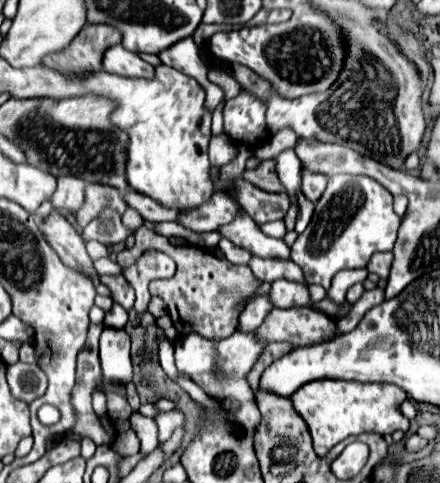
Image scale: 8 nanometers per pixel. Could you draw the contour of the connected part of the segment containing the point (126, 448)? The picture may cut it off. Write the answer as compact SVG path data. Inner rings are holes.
M128 430L124 434L118 434L116 440L114 440L114 450L120 454L120 456L132 456L140 450L140 440L136 436L134 430Z

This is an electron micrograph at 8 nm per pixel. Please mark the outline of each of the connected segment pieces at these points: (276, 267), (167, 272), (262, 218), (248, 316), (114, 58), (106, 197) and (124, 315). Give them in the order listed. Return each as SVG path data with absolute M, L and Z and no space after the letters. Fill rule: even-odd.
M252 258L250 262L252 266L252 272L254 272L254 278L260 280L260 282L274 282L274 280L280 280L280 278L286 278L286 280L294 280L294 282L304 282L304 276L302 276L302 270L294 264L294 262L284 262L284 260L264 260L264 258Z
M146 250L132 266L122 268L124 278L136 290L134 308L138 312L144 312L148 308L148 302L150 302L148 284L154 278L170 278L175 274L175 271L176 264L172 262L172 258L166 256L166 254L162 254L162 252L158 252L158 250Z
M242 178L234 180L234 190L240 206L246 210L246 214L256 222L272 222L272 220L284 220L292 200L288 194L270 194L264 192L250 182L244 182Z
M268 294L252 300L252 302L240 312L240 316L238 316L238 328L236 328L236 330L242 332L242 334L250 334L252 330L256 330L256 328L262 324L264 316L266 316L270 310L272 310L272 304L270 304L270 300L268 300Z
M120 44L104 52L102 68L110 74L118 74L124 78L154 78L154 66L138 58L134 52L124 50Z
M88 184L88 186L86 186L86 202L84 202L84 206L76 212L78 226L84 228L88 222L92 222L94 218L98 218L104 208L112 208L112 210L116 210L118 214L124 214L126 202L124 202L122 194L120 194L116 188L112 188L112 186Z
M114 304L110 312L106 312L106 318L104 318L104 324L106 326L112 326L112 328L124 328L128 320L128 312L120 306L120 304Z

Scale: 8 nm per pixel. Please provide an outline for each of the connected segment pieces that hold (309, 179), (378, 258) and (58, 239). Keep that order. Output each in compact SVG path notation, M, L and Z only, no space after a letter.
M306 172L304 178L302 178L302 192L304 192L312 202L316 202L316 200L320 198L320 194L324 192L326 182L328 182L328 178L324 178L324 174Z
M380 252L380 254L374 254L372 260L368 262L368 272L376 272L380 278L388 278L390 274L390 266L392 266L392 252Z
M52 212L42 224L40 230L44 232L44 236L48 238L48 244L56 250L56 254L62 258L62 262L88 276L88 278L96 278L96 270L92 266L92 258L88 256L86 248L84 248L84 240L82 236L74 230L74 226L60 216L58 212Z

